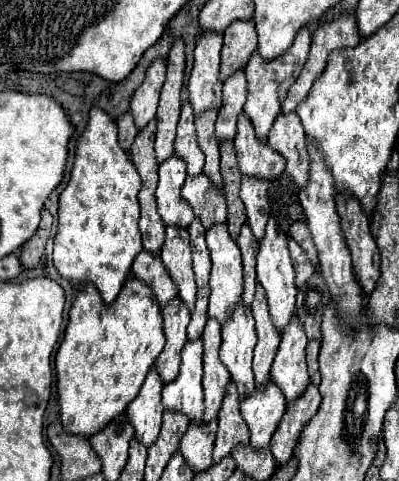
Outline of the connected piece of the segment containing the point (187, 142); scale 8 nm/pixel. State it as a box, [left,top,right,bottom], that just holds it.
[174,101,204,175]

